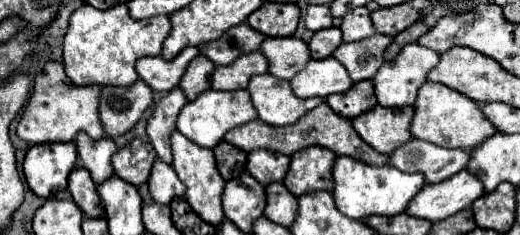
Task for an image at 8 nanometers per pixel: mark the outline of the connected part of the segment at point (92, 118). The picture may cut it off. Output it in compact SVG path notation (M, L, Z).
M47 62L35 78L33 94L17 124L17 136L27 144L73 142L79 132L87 132L93 140L105 136L99 120L99 86L75 86L69 82L61 62Z

